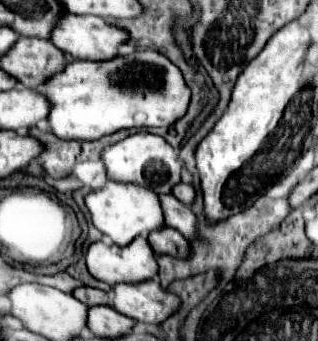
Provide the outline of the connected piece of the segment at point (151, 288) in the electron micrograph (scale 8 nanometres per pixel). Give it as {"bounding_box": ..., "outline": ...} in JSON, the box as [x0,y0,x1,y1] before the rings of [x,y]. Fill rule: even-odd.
{"bounding_box":[113,279,179,325],"outline":[[[147,279],[141,283],[117,283],[113,285],[115,303],[113,307],[141,323],[157,325],[165,321],[177,307],[179,299],[159,287],[159,283]]]}

